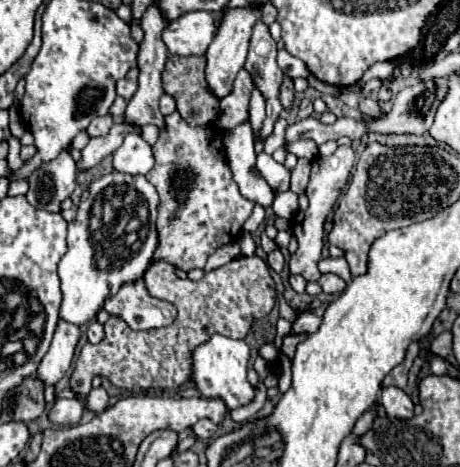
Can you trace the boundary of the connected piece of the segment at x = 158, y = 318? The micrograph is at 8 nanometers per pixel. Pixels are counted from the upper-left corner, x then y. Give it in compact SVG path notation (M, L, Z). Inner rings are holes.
M137 280L137 284L125 284L125 288L105 300L105 310L111 316L119 316L131 330L163 328L177 318L173 304L155 300L145 290L143 280Z

